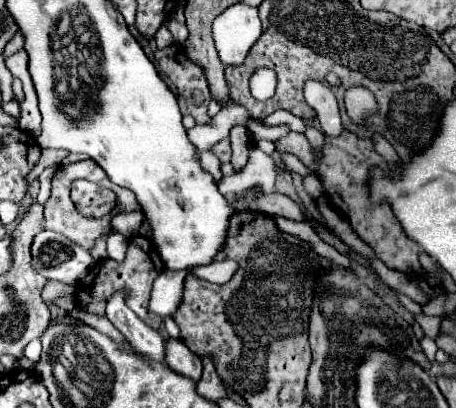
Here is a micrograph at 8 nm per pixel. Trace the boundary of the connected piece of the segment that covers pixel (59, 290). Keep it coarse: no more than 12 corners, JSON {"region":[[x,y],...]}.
{"region":[[48,282],[42,290],[46,304],[62,296],[74,298],[74,288]]}

